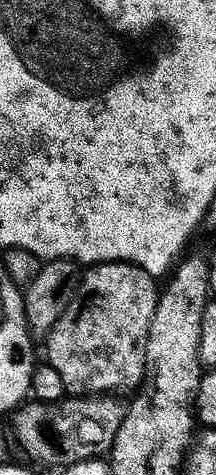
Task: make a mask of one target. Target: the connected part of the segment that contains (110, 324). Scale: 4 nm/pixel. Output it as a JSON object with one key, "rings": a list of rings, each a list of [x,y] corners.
{"rings":[[[102,260],[80,275],[79,288],[65,314],[45,337],[46,363],[61,374],[70,395],[131,394],[138,389],[145,374],[149,322],[159,294],[156,277],[124,260]]]}

